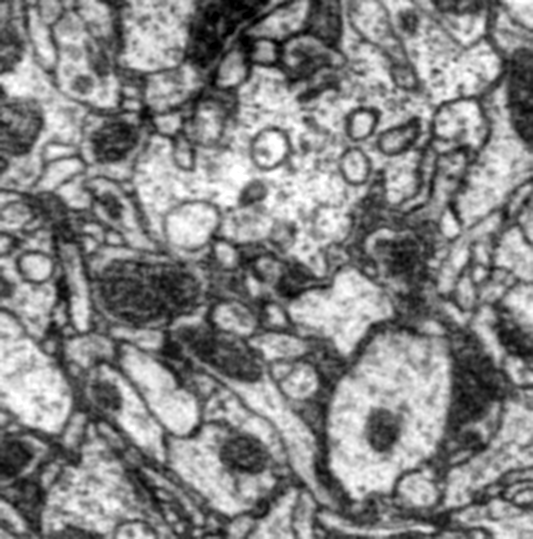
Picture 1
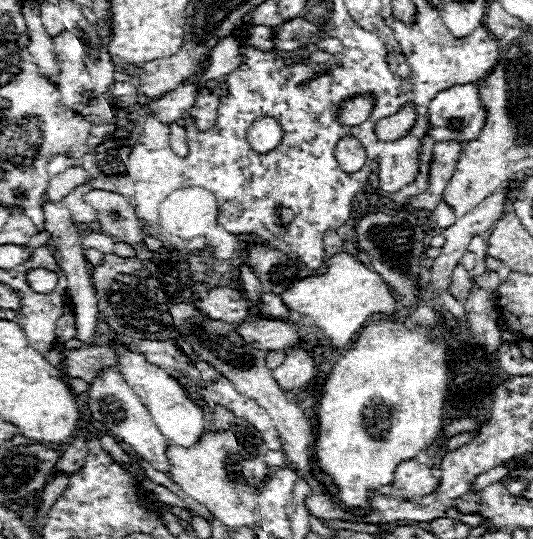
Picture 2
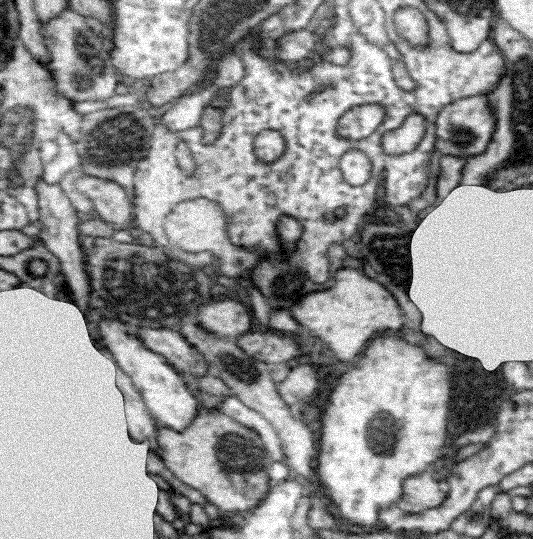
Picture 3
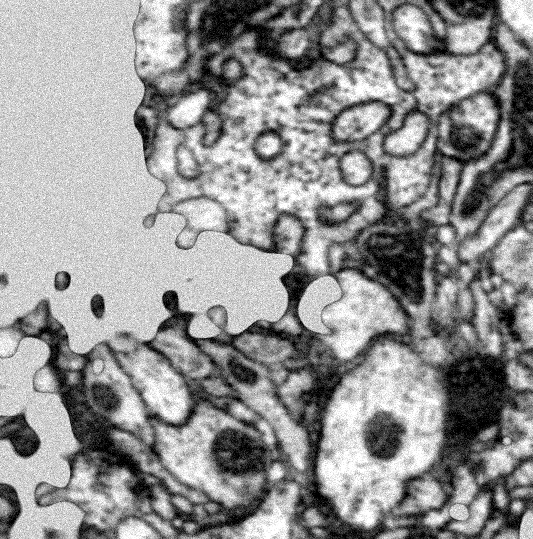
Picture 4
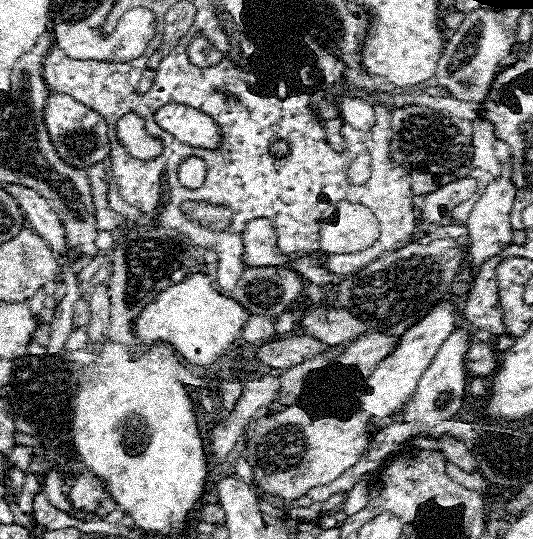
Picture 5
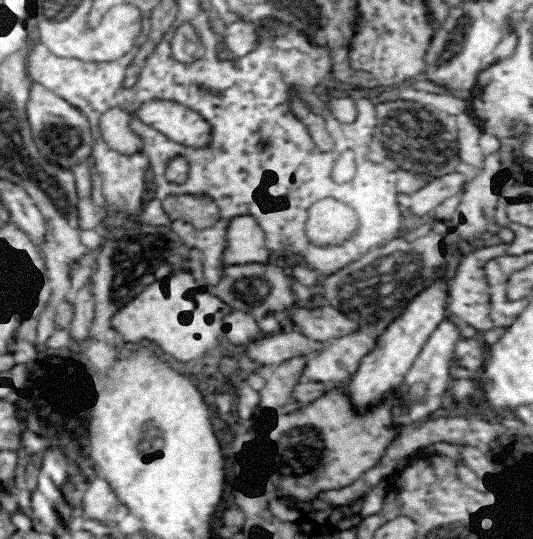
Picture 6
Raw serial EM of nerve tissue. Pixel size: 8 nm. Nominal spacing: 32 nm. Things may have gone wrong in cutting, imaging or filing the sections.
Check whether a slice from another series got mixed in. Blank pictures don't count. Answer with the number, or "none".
none

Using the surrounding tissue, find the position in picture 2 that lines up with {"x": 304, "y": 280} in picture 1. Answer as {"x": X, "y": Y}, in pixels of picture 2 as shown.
{"x": 299, "y": 267}

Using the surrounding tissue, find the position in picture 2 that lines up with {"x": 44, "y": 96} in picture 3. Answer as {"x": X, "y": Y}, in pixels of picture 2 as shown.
{"x": 49, "y": 109}

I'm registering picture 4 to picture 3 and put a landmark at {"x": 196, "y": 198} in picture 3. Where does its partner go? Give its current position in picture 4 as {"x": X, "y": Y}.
{"x": 196, "y": 198}

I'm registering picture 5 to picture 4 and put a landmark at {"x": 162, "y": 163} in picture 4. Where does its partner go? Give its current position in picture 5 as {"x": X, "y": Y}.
{"x": 385, "y": 167}

